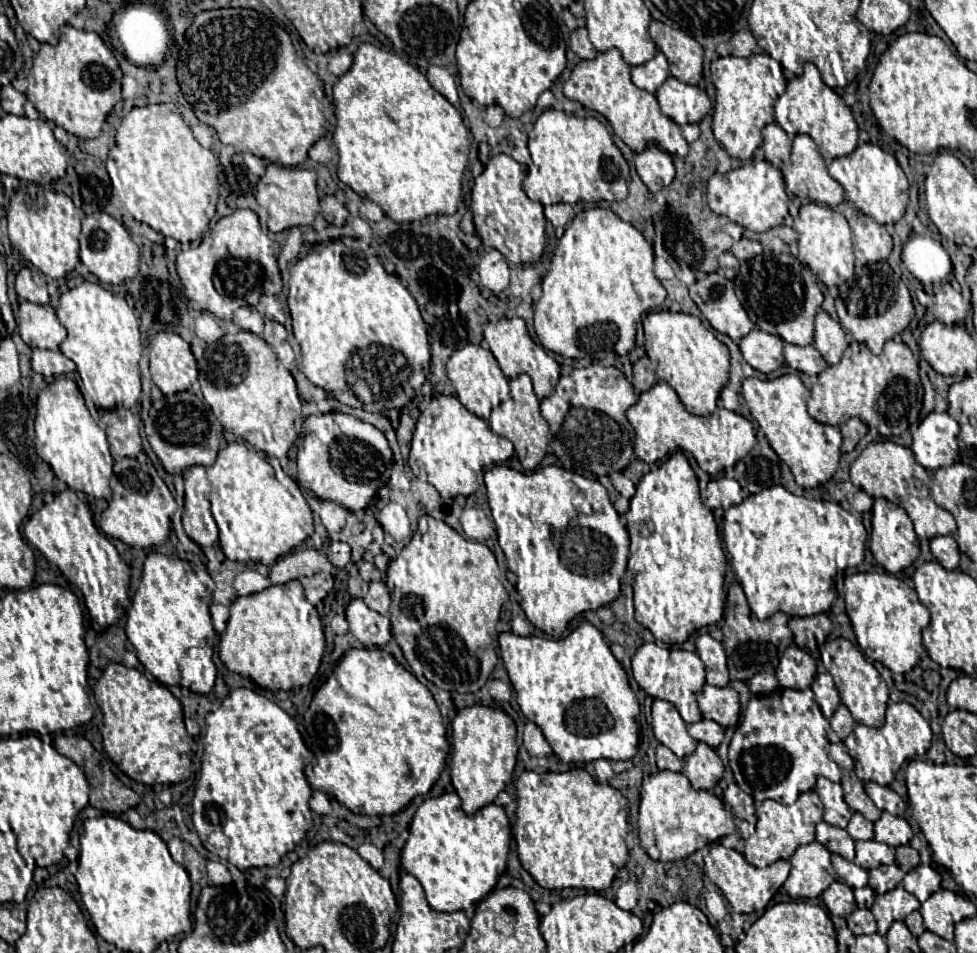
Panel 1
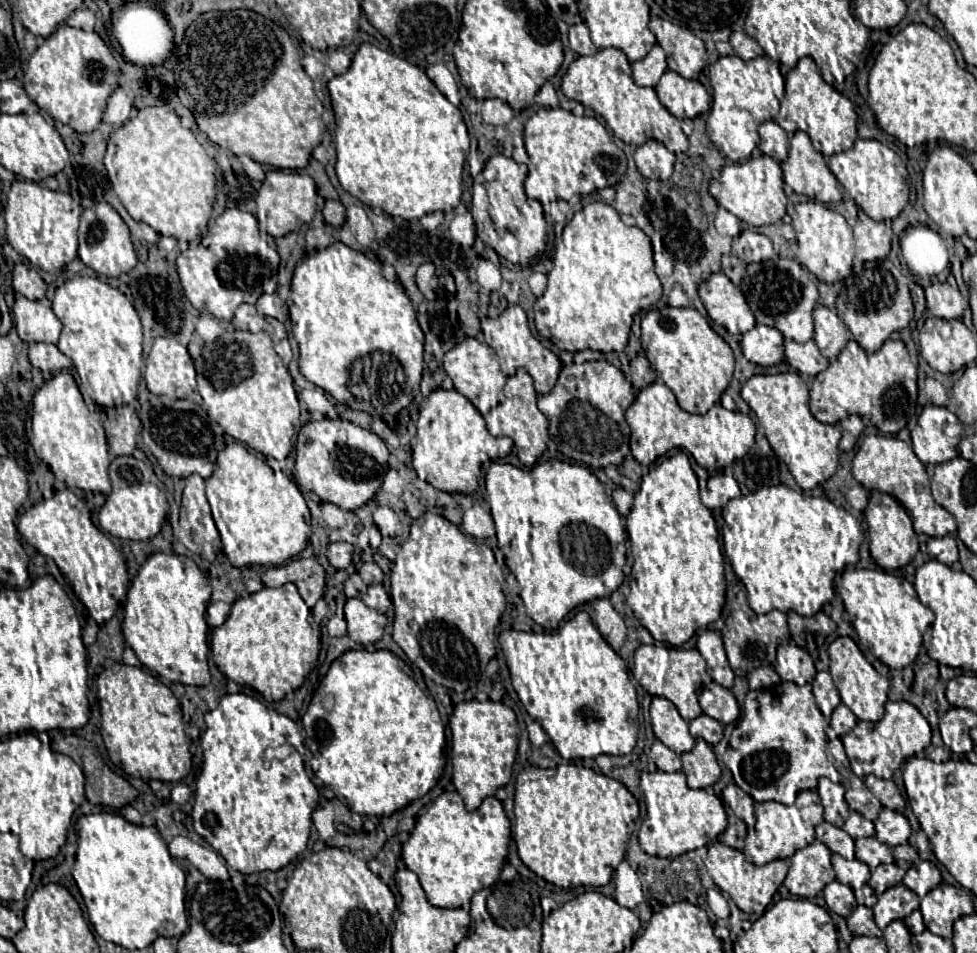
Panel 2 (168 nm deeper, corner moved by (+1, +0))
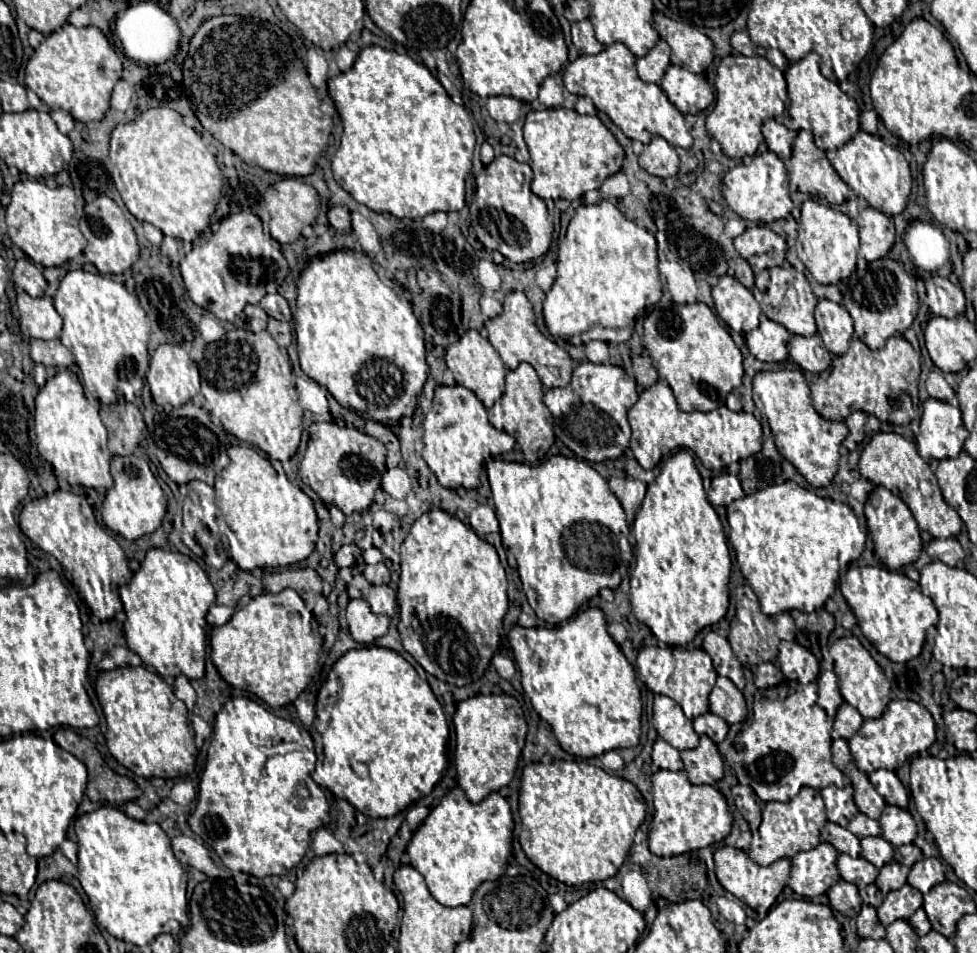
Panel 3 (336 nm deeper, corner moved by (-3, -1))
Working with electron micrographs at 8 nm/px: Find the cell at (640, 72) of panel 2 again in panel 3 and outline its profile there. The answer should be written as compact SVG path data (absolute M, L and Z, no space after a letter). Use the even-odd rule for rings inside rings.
M661 39L645 57L637 59L637 73L645 83L659 83L665 75L665 69L671 65L669 61L671 49Z

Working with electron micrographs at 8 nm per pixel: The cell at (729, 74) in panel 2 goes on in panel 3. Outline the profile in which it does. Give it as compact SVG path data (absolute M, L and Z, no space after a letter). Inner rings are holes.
M727 55L721 59L715 79L715 107L707 117L707 133L719 141L723 153L733 159L755 155L763 141L761 125L765 119L779 119L786 109L779 95L787 95L783 71L771 65L765 57Z

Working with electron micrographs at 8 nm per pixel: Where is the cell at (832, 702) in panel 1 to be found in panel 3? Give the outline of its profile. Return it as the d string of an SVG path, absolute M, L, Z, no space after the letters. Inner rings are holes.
M821 671L819 679L817 679L817 685L819 685L817 705L823 707L829 717L835 717L839 705L843 703L843 697L839 693L839 683L837 683L835 673L833 671Z

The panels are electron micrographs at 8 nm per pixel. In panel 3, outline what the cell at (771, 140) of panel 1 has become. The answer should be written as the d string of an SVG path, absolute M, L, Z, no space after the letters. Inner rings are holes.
M767 119L763 123L763 137L767 147L779 155L783 161L791 157L791 149L793 149L793 133L779 121L775 119Z

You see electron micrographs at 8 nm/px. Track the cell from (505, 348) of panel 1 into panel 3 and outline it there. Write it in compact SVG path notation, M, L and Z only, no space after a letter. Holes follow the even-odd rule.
M511 291L503 301L503 313L489 319L485 323L485 327L489 331L489 343L497 349L497 353L503 359L507 369L515 369L519 363L527 361L535 367L537 375L541 377L541 381L547 389L569 385L571 371L573 371L573 359L569 357L569 353L565 349L561 349L555 341L547 339L539 331L539 327L535 323L535 315L533 315L533 305L529 303L529 299L525 297L523 291Z

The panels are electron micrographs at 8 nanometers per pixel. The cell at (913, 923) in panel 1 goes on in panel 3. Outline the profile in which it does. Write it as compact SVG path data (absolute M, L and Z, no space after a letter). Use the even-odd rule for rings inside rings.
M917 909L913 913L913 917L909 919L909 923L915 927L917 935L927 935L931 931L931 923L929 923L929 919L927 919L927 915L925 915L923 909Z

